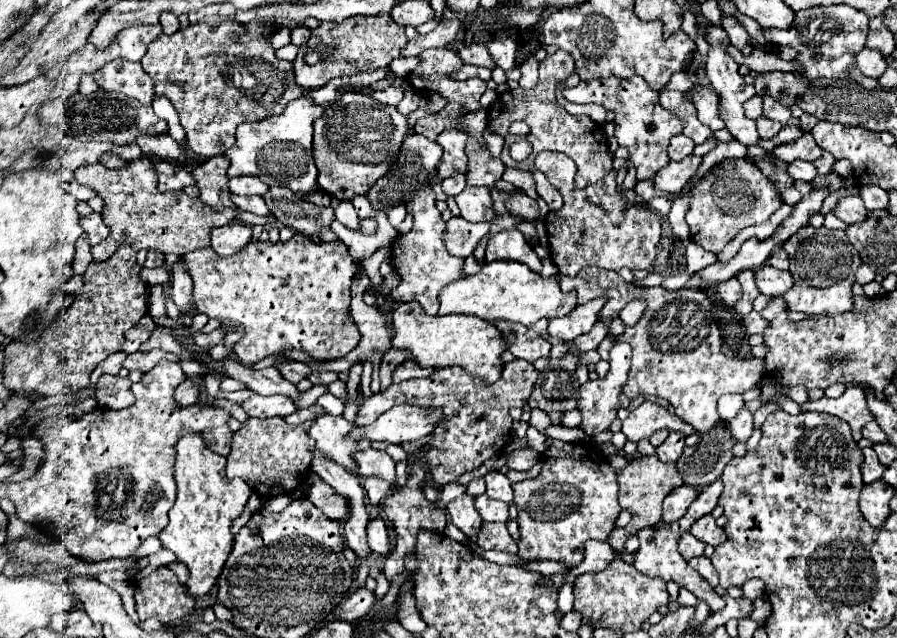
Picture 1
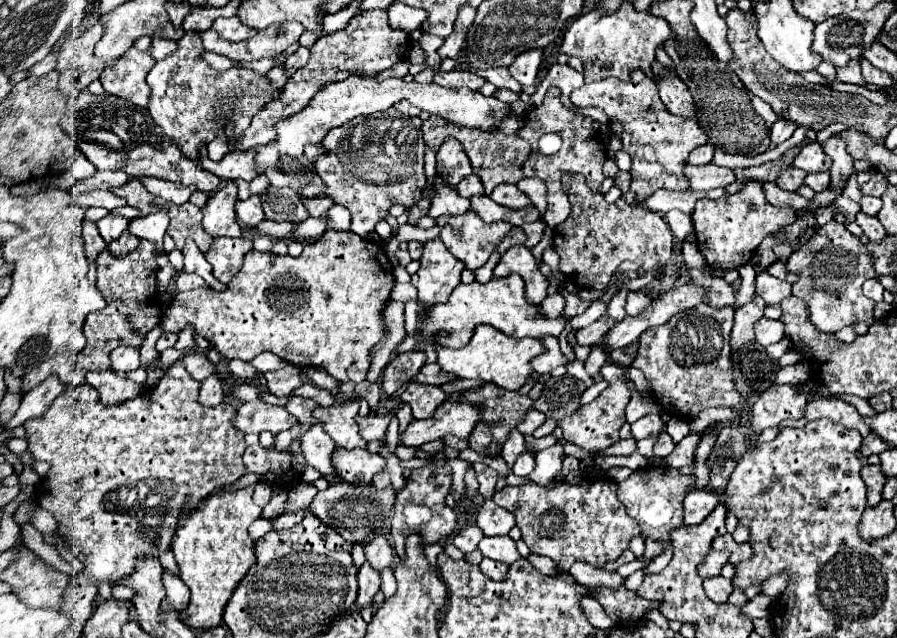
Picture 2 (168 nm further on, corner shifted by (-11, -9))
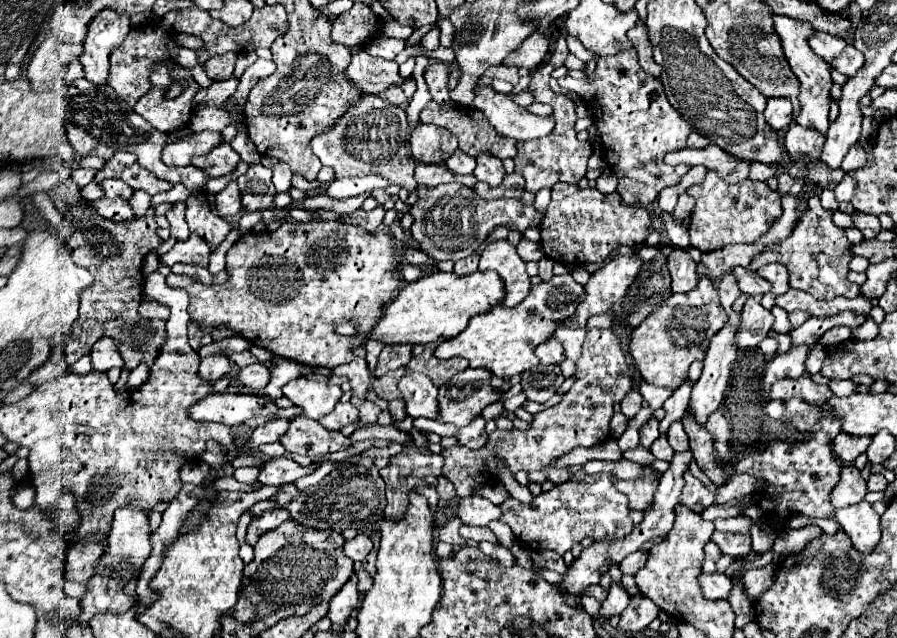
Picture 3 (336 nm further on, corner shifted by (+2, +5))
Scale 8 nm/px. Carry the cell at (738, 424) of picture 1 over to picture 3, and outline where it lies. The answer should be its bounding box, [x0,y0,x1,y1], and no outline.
[763,343,815,395]

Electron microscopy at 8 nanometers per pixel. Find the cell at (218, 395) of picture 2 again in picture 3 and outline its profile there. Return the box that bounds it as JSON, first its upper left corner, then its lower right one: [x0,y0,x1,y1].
[199,355,233,383]

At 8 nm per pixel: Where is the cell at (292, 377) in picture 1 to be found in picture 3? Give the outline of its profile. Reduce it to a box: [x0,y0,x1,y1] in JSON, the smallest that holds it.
[237,363,271,389]

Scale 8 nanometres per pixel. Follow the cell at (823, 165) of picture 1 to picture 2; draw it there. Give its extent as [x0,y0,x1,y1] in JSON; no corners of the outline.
[806,171,830,191]

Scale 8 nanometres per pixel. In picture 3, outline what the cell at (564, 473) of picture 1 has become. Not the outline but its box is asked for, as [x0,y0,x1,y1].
[501,471,633,555]

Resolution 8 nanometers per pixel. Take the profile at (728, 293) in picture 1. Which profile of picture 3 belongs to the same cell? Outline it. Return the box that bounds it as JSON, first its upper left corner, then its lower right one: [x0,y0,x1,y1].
[667,249,697,293]

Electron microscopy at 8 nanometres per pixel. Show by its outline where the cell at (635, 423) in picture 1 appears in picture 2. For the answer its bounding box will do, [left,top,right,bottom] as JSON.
[632,415,666,441]

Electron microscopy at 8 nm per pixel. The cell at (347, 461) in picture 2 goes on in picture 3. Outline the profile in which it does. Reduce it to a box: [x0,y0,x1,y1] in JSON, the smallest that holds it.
[279,415,351,457]

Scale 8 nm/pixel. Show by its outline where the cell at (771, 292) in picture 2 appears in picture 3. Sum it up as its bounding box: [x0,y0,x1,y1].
[733,267,771,295]

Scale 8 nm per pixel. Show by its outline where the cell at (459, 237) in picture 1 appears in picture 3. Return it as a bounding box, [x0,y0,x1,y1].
[409,183,543,261]

